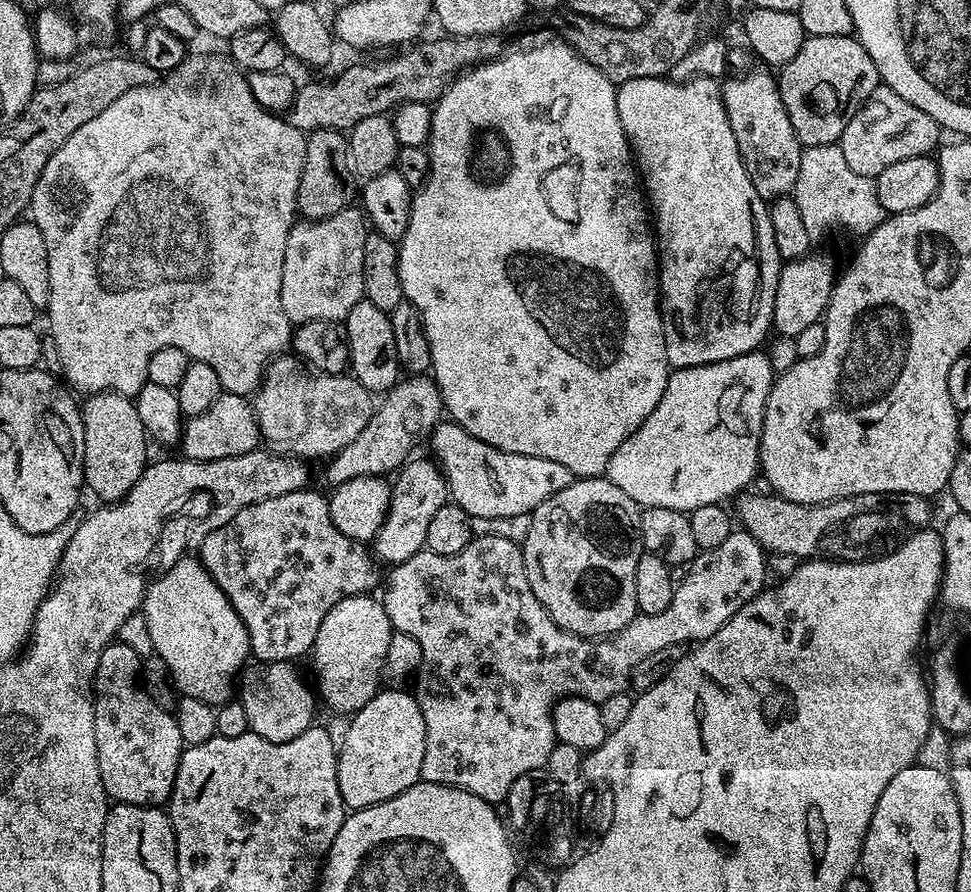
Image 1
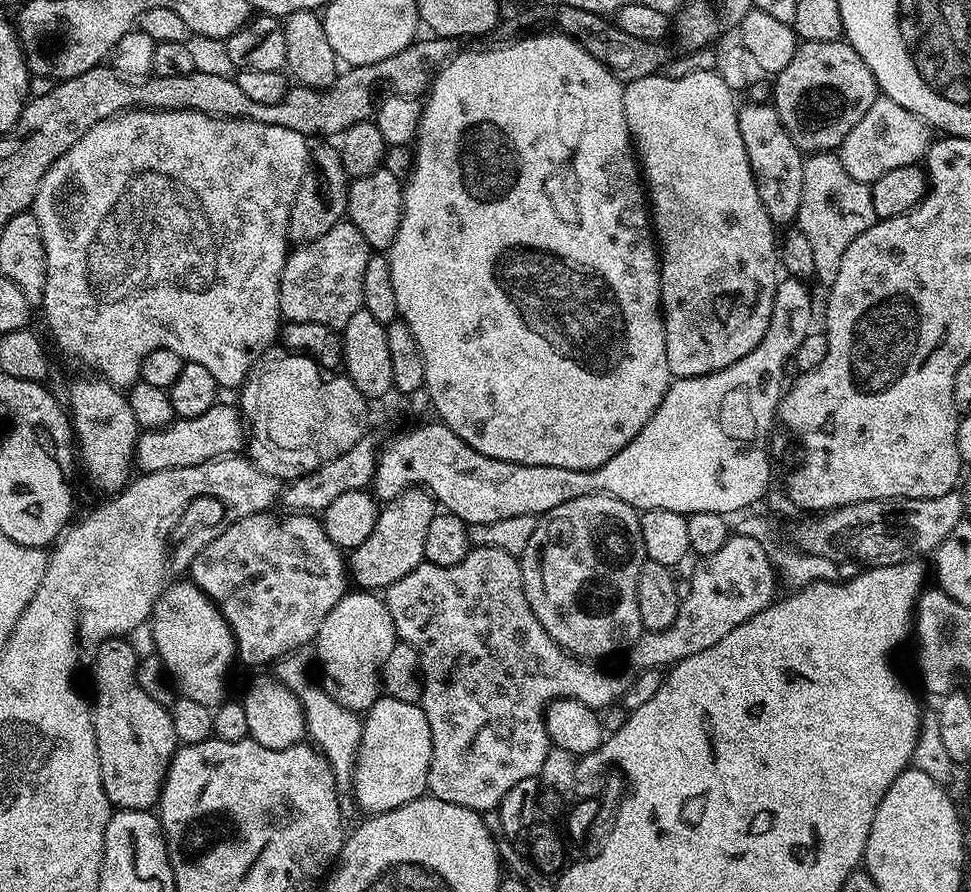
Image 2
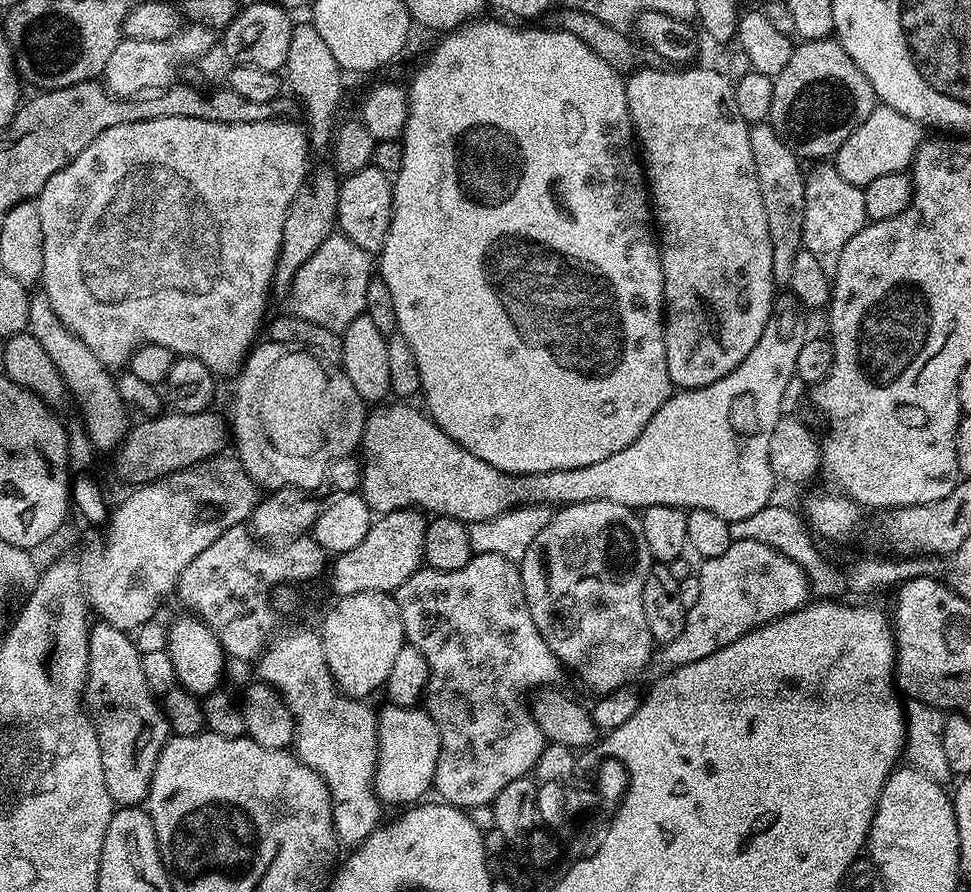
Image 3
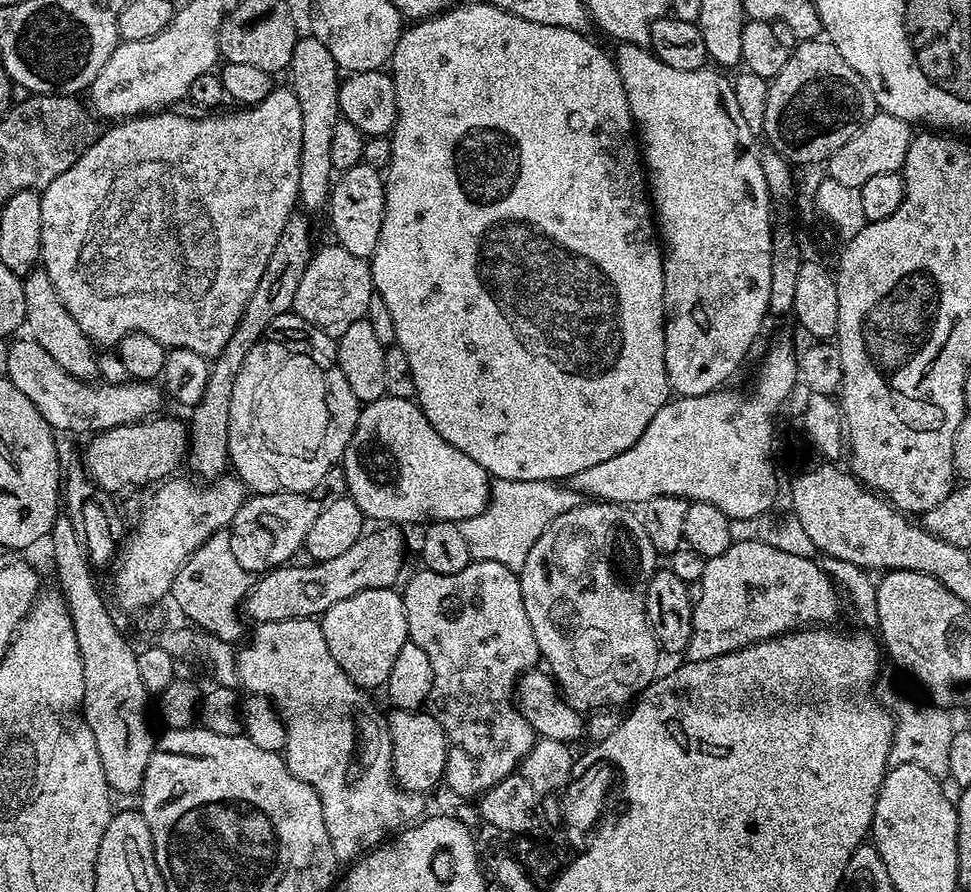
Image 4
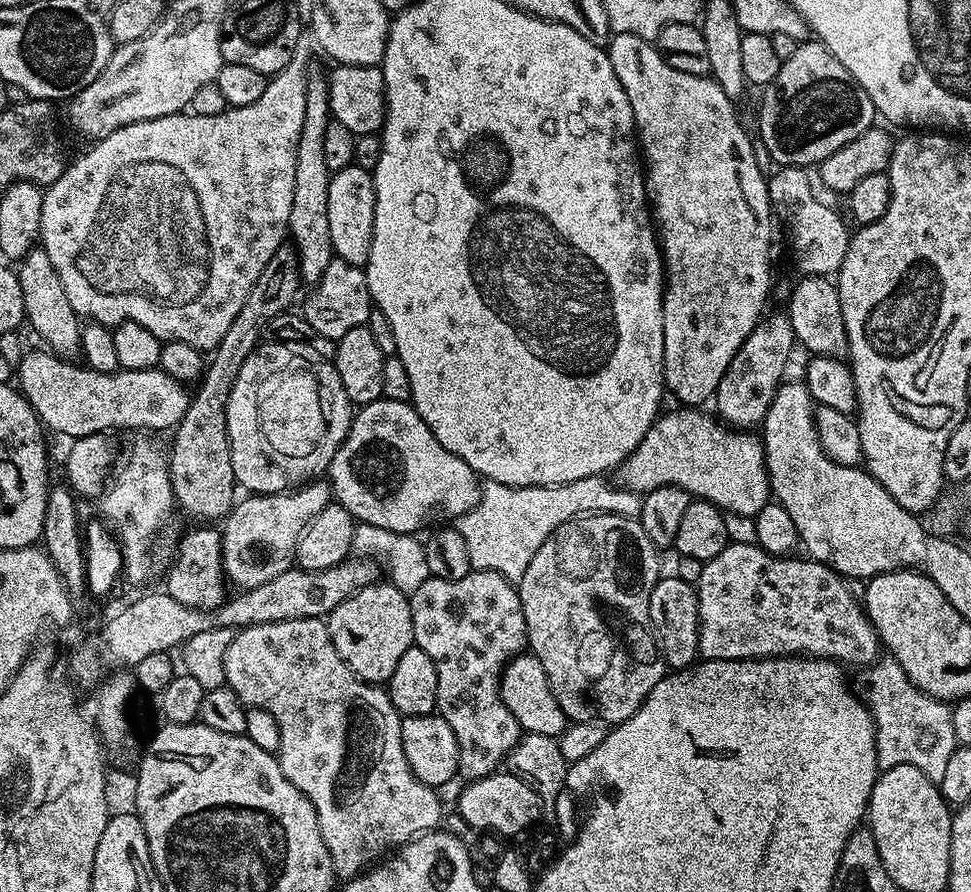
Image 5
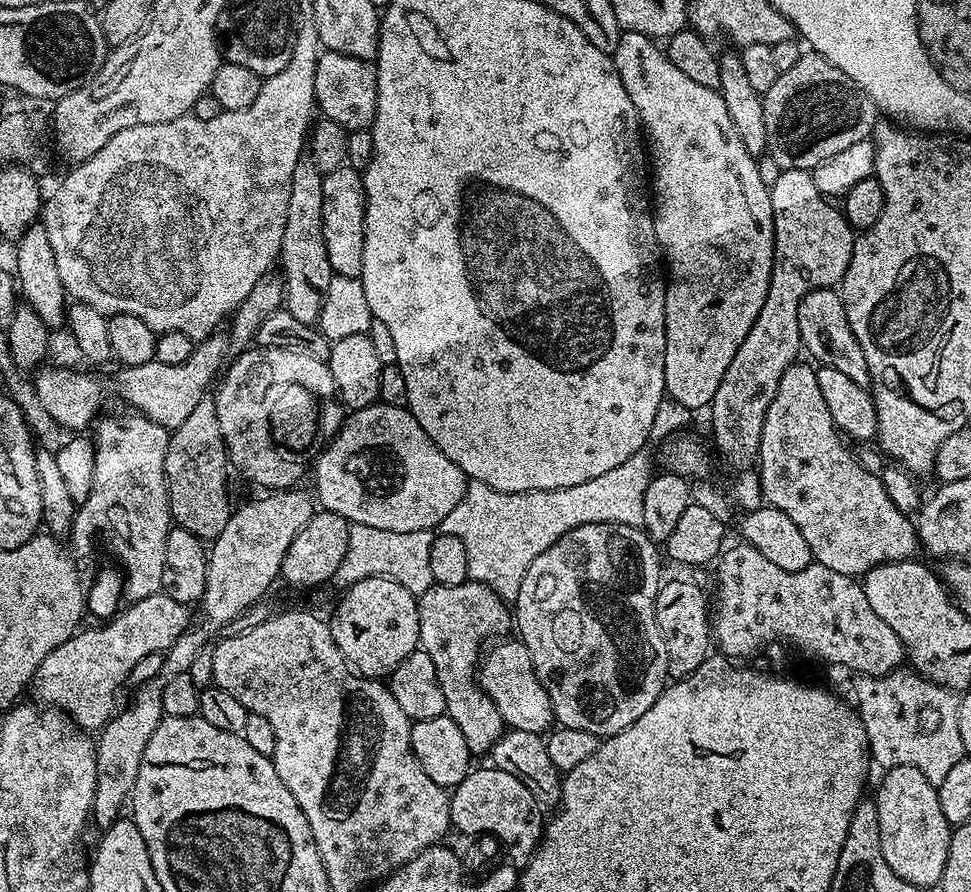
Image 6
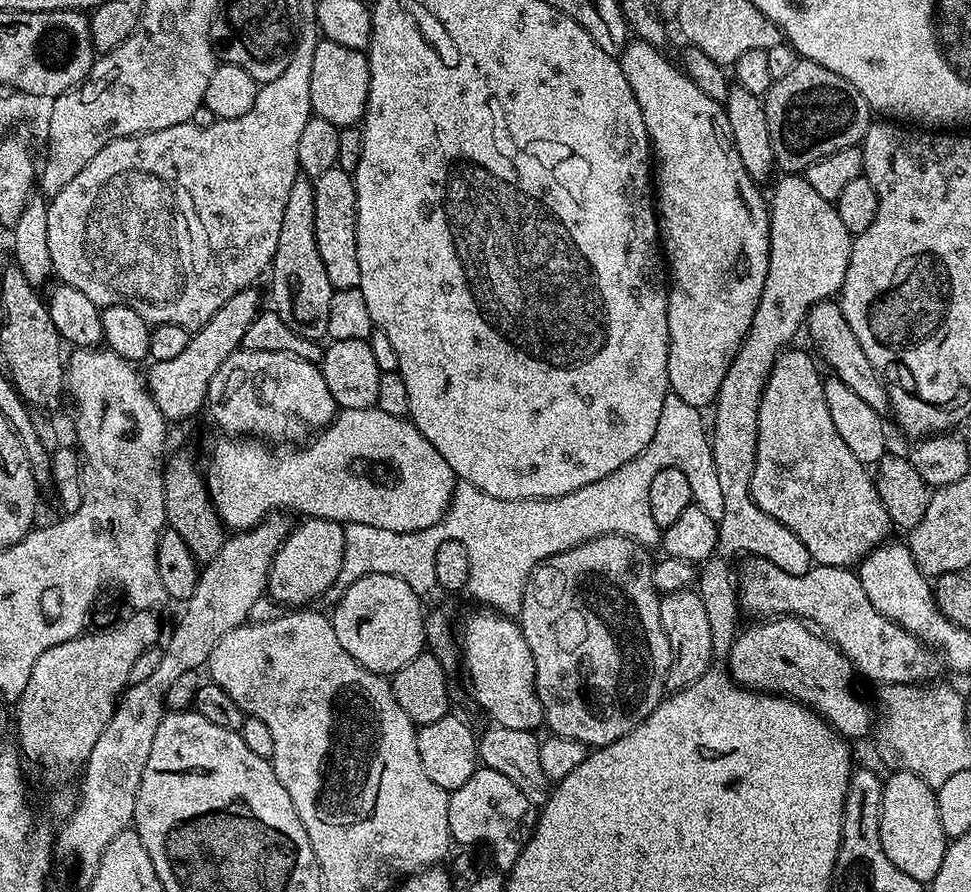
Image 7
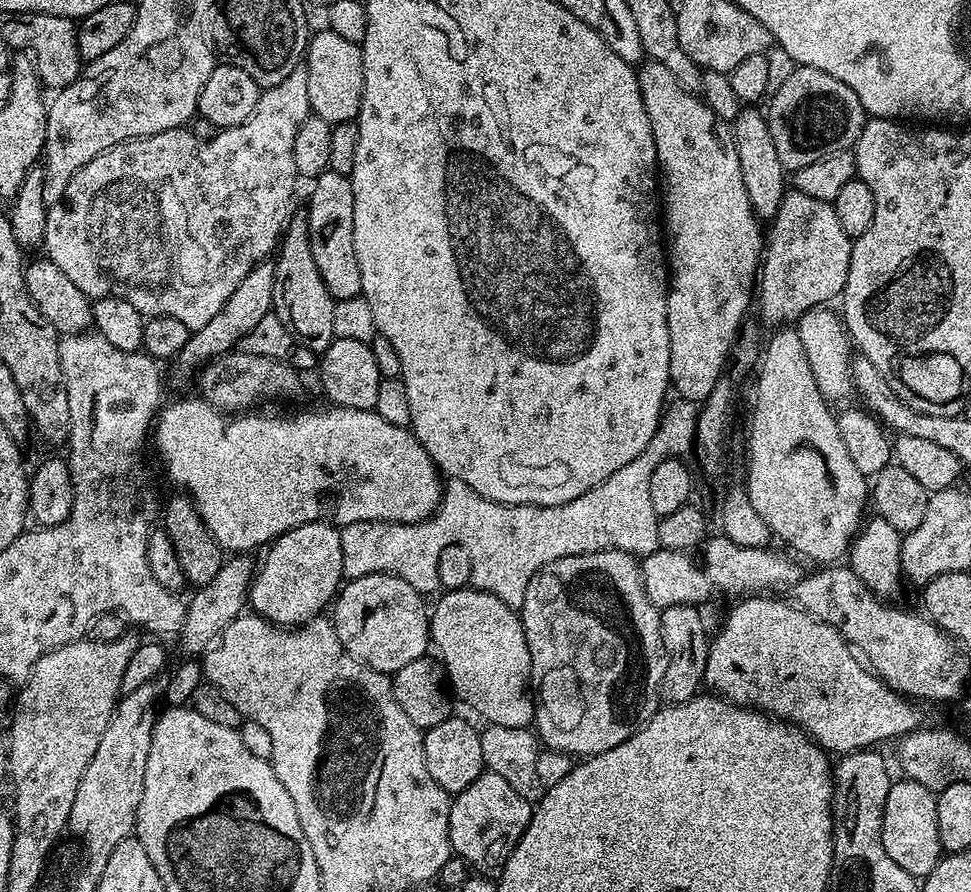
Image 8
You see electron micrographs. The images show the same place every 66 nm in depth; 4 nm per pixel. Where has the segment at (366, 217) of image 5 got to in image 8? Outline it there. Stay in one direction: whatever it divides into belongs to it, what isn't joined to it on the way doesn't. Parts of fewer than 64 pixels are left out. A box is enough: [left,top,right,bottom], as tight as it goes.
[308,171,362,300]

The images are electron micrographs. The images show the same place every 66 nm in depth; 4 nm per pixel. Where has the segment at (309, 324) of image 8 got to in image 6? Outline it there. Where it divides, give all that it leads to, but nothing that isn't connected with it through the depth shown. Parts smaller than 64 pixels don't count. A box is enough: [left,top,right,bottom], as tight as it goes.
[278,154,334,325]

